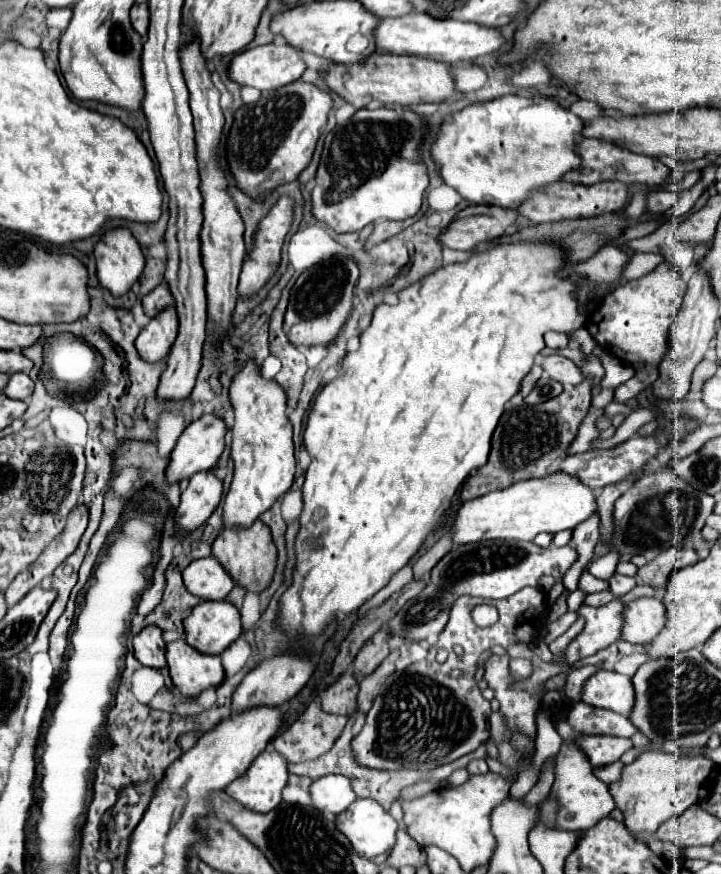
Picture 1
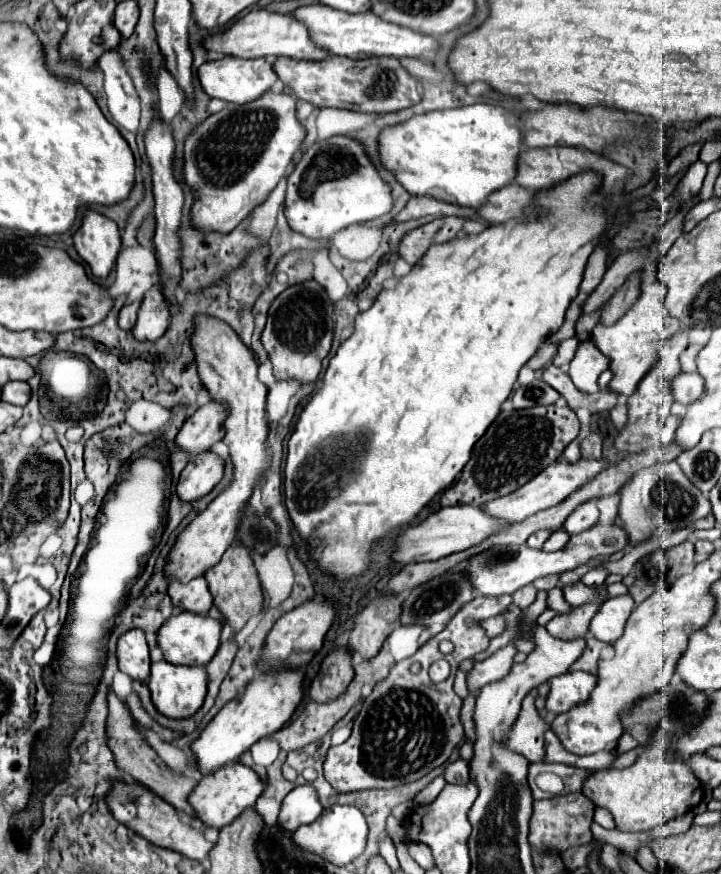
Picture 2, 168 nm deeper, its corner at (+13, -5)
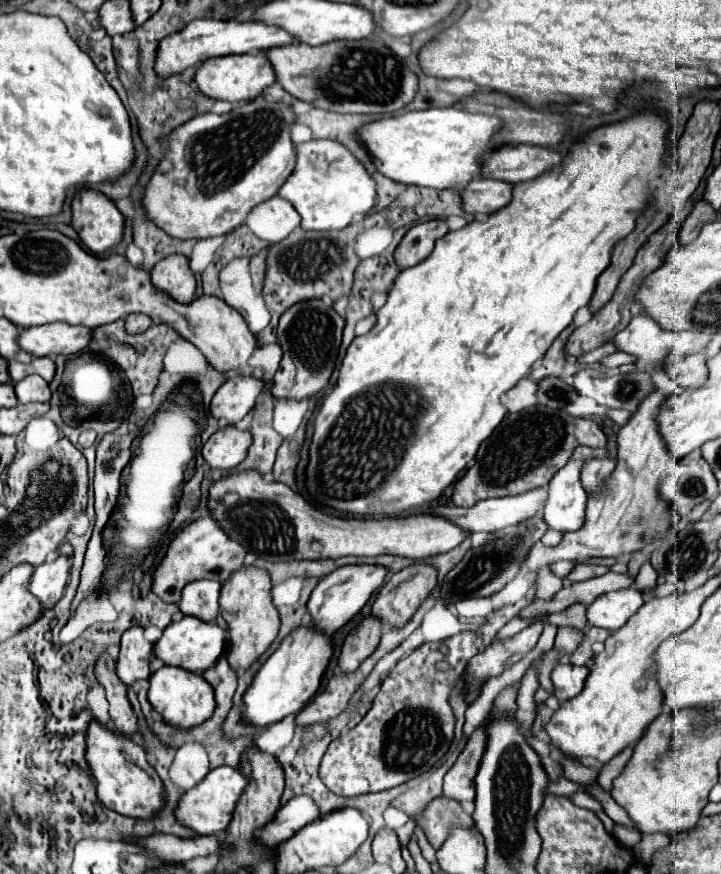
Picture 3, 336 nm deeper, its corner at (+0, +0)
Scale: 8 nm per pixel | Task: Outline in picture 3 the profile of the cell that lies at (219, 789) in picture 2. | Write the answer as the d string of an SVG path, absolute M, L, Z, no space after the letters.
M225 765L217 767L205 775L205 781L201 781L199 785L195 785L193 789L189 789L187 793L181 795L181 799L175 807L175 819L179 821L179 825L183 825L199 835L223 833L231 821L235 803L237 803L239 795L243 793L245 785L247 785L247 779L243 777L243 773L239 769L225 767Z

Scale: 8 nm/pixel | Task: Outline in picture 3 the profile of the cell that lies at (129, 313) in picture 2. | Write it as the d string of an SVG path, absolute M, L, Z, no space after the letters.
M129 315L127 319L125 319L125 331L129 333L129 335L137 335L137 333L143 333L143 331L147 331L147 327L151 325L151 319L147 317L147 315Z

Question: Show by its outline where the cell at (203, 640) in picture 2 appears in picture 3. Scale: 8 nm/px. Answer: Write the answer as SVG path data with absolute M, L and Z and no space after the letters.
M189 615L183 617L179 623L171 623L163 631L161 639L153 645L153 653L163 661L163 665L189 669L191 673L199 675L209 667L213 667L215 661L223 655L223 651L225 651L225 631L215 623L203 623L197 617Z

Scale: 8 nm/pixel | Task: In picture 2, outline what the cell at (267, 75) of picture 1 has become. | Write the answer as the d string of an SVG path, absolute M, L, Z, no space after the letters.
M224 56L220 60L202 64L198 70L198 80L210 98L220 98L220 100L234 102L234 104L248 104L260 98L260 94L268 92L272 84L278 80L278 76L274 72L272 60L268 58L258 58L258 60L248 58L246 60L246 58L236 58L236 56Z

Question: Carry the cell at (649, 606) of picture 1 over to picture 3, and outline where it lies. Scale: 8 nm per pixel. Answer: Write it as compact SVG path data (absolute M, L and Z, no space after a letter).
M635 587L603 593L587 607L587 623L609 631L621 629L631 615L643 605L643 597Z

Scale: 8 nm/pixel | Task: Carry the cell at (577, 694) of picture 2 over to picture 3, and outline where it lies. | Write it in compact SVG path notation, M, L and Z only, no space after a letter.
M559 663L551 671L551 681L553 681L553 695L563 703L577 693L581 693L585 679L589 675L587 667L575 667L571 663Z

